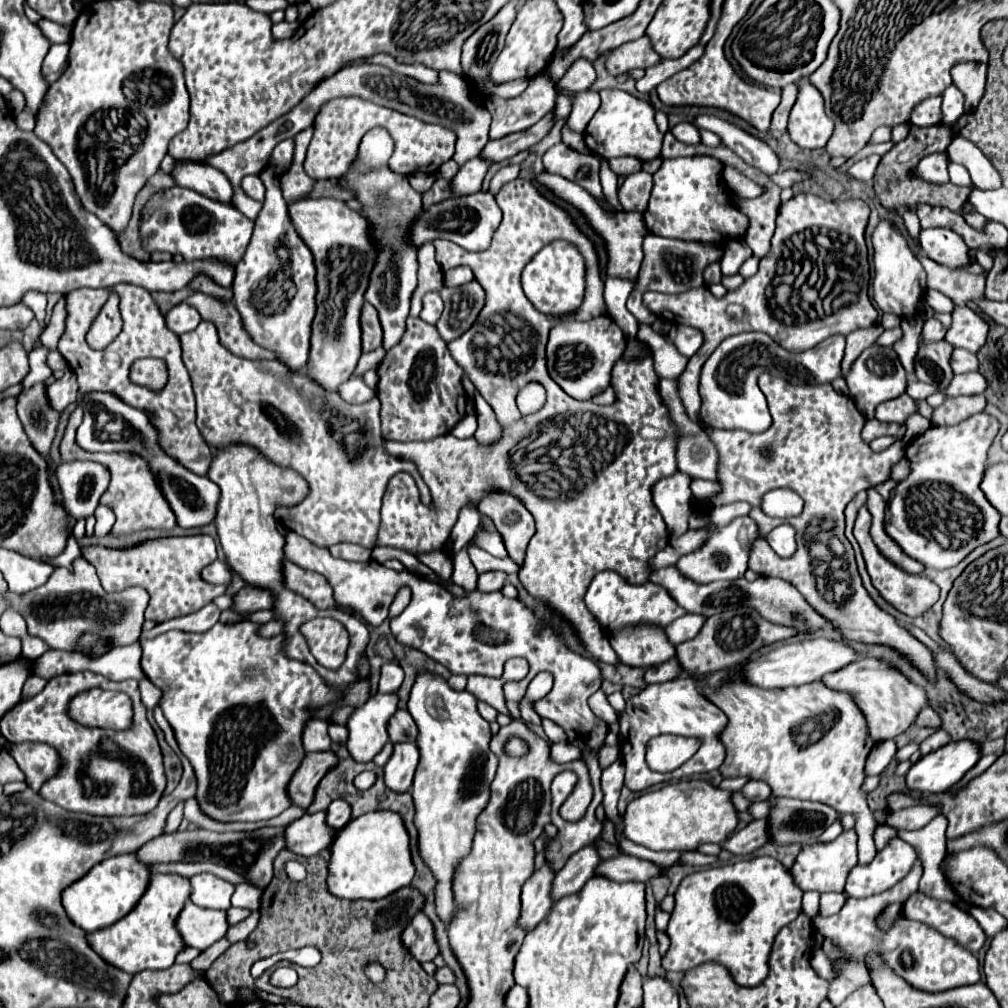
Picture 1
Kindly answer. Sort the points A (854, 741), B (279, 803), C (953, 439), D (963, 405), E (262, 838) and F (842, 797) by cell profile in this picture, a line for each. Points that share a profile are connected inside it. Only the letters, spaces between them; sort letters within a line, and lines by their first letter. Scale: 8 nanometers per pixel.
A F
B
C
D
E

